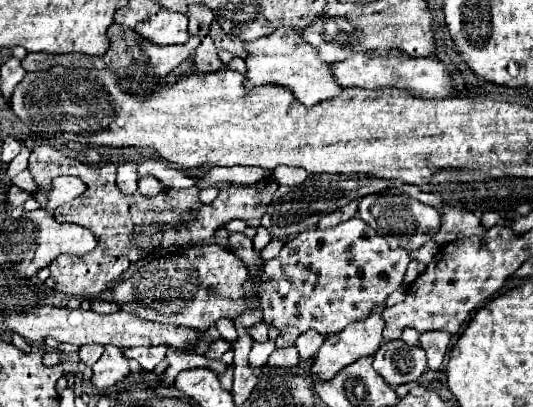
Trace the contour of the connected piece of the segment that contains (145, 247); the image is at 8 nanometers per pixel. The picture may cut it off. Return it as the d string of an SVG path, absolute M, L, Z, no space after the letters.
M39 144L33 148L29 158L29 170L39 186L37 202L41 208L47 210L47 196L49 184L59 174L73 174L81 176L81 180L87 184L87 190L71 200L69 204L59 206L51 214L57 222L73 222L83 228L89 228L93 236L97 236L97 248L87 252L85 256L67 256L61 254L55 258L49 266L51 276L55 280L55 290L73 294L73 296L97 296L103 290L113 288L121 280L121 274L135 264L137 260L145 258L147 252L163 250L169 246L189 246L189 244L203 244L203 240L209 240L213 232L221 226L225 226L229 220L245 220L253 228L259 226L259 220L271 202L279 184L273 178L263 178L249 186L227 186L219 190L219 196L211 204L203 204L199 200L199 188L165 188L155 198L141 196L139 192L133 196L121 194L121 190L115 184L115 164L81 164L79 160L63 156L57 148L49 144Z

